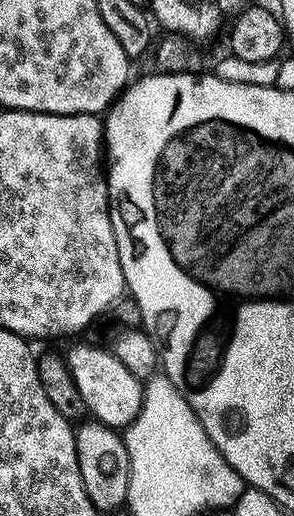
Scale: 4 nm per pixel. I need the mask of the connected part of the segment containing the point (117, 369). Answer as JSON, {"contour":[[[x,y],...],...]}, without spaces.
{"contour":[[[73,346],[69,350],[69,354],[67,353],[67,365],[75,380],[75,388],[79,388],[79,396],[83,396],[86,411],[96,421],[114,428],[126,428],[132,424],[144,402],[143,382],[142,379],[131,376],[131,372],[127,372],[127,368],[123,368],[123,364],[119,364],[112,349],[100,350],[97,346]]]}

